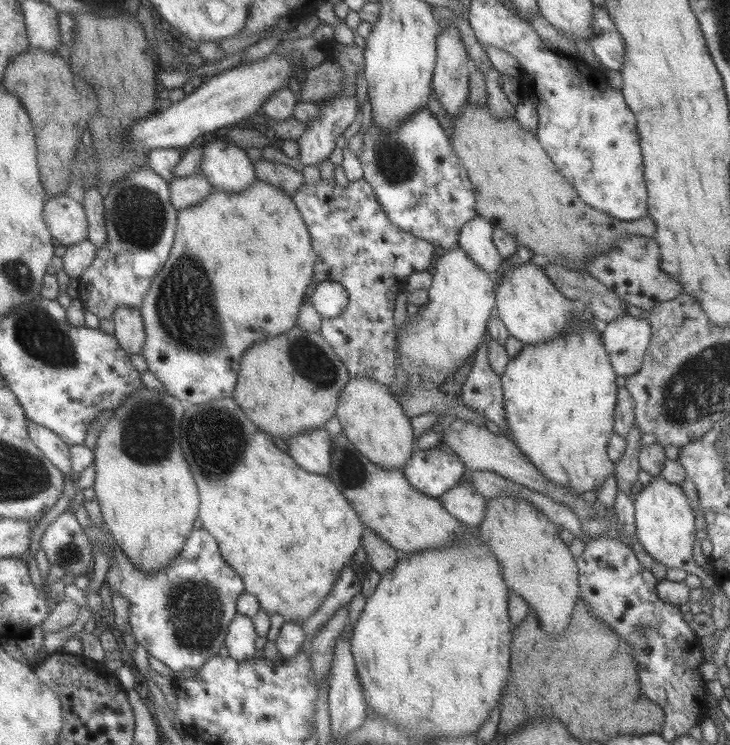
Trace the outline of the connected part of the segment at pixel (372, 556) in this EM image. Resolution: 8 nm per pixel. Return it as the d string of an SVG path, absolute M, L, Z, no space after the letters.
M365 528L362 533L360 545L365 549L366 560L371 568L379 574L391 569L400 557L387 541L381 539L375 531Z

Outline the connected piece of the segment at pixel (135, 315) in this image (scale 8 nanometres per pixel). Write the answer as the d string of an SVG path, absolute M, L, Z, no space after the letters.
M121 306L113 310L114 337L128 355L139 355L145 345L144 326L139 309Z

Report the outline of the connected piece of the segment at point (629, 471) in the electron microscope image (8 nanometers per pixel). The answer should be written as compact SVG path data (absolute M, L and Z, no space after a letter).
M633 425L629 429L629 433L624 438L626 440L625 451L617 462L614 462L614 475L618 491L622 494L630 494L631 485L637 482L637 473L640 468L638 465L638 452L641 448L639 438L642 432L637 429L637 425Z

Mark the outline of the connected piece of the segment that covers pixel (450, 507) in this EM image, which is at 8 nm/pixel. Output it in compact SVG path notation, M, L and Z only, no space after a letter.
M462 479L460 483L445 490L438 501L451 516L463 525L475 528L483 521L485 507L487 507L485 498L477 495L472 490L471 484L463 482Z

